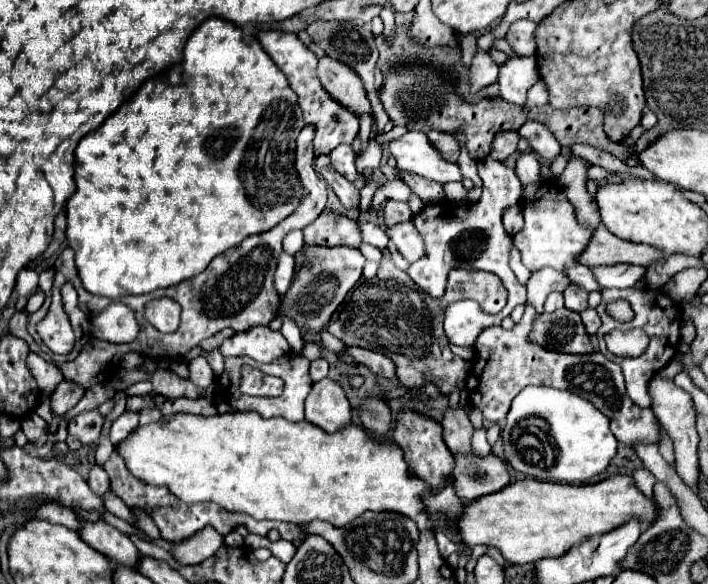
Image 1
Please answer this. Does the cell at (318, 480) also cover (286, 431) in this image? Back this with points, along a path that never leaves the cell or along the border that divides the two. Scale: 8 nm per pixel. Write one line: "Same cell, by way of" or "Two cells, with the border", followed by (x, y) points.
Same cell, by way of (318, 473)

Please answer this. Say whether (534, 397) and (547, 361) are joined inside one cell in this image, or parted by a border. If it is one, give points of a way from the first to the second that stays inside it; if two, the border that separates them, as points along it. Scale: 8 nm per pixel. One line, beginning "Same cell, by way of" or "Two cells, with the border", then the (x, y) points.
Two cells, with the border (502, 424), (504, 424), (507, 418), (514, 398), (524, 388), (531, 385), (567, 390), (591, 402)

